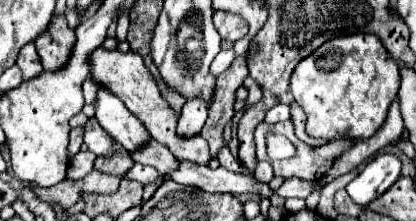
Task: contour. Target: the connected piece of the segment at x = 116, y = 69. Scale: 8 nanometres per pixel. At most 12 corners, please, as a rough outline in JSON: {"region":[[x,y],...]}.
{"region":[[98,46],[90,76],[178,160],[208,166],[202,136],[182,140],[178,114],[142,56]]}

